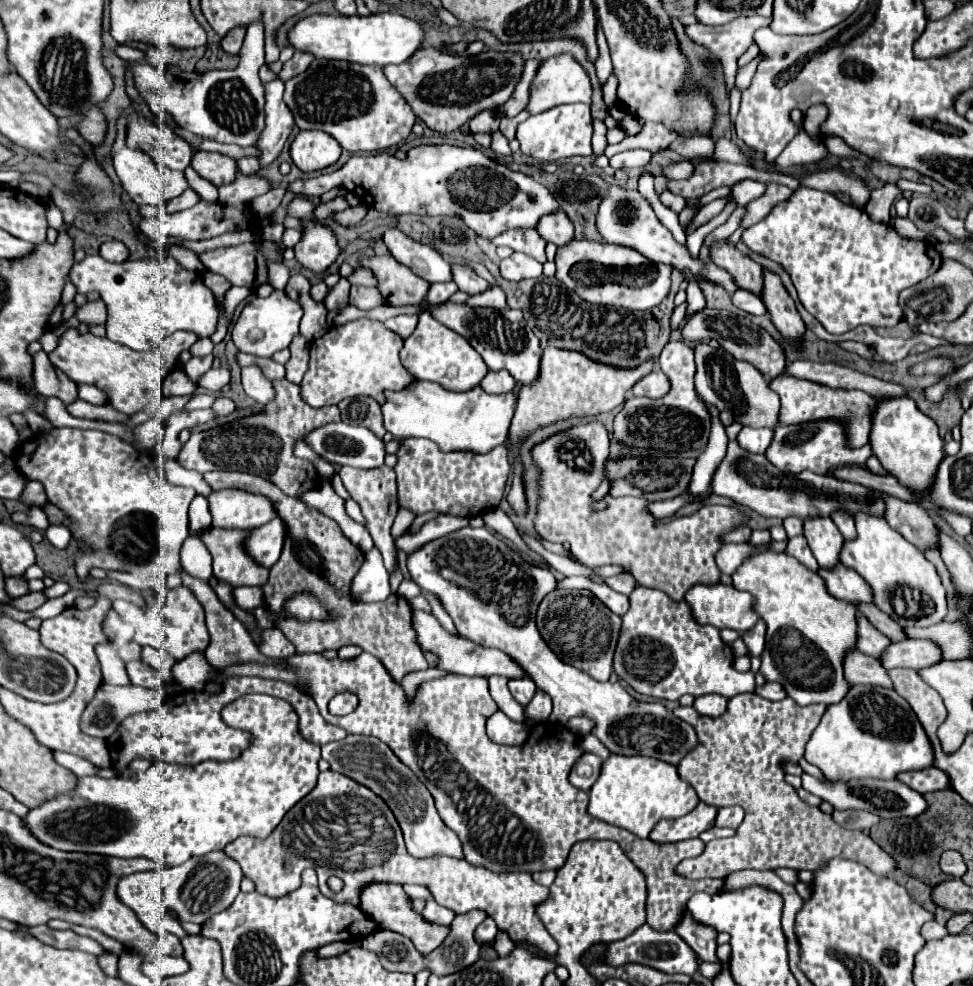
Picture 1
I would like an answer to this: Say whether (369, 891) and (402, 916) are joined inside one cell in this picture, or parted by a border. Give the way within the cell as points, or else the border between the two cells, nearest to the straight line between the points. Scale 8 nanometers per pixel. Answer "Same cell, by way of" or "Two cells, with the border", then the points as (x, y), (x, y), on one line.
Same cell, by way of (396, 915)

